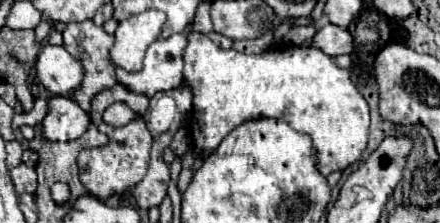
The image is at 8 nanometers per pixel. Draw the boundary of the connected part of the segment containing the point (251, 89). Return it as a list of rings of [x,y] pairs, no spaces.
[[[191,31],[191,33],[187,35],[187,47],[185,47],[185,51],[183,51],[183,61],[185,61],[185,69],[183,69],[185,81],[187,81],[187,85],[189,85],[191,91],[193,91],[193,117],[191,117],[191,121],[193,121],[193,125],[197,127],[197,129],[191,129],[191,135],[193,135],[195,147],[199,147],[199,149],[203,151],[203,157],[207,157],[213,149],[217,149],[217,145],[223,141],[223,137],[227,137],[237,125],[241,125],[241,123],[245,123],[245,121],[251,121],[251,119],[259,119],[259,117],[283,119],[283,121],[287,121],[293,129],[297,129],[299,133],[311,135],[311,137],[313,137],[313,145],[317,145],[317,151],[319,151],[319,169],[321,169],[321,173],[325,173],[325,175],[329,175],[331,171],[337,171],[337,169],[345,169],[347,165],[359,161],[363,149],[367,147],[367,135],[369,135],[369,105],[365,103],[365,99],[363,99],[363,95],[357,91],[357,87],[351,83],[349,71],[347,71],[347,69],[341,69],[341,67],[335,63],[335,59],[329,57],[329,55],[325,55],[321,49],[285,45],[285,47],[267,49],[265,53],[259,53],[259,55],[245,55],[245,53],[235,51],[235,49],[225,51],[225,49],[217,47],[207,35],[197,33],[197,31]]]

